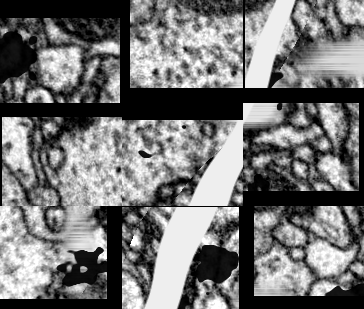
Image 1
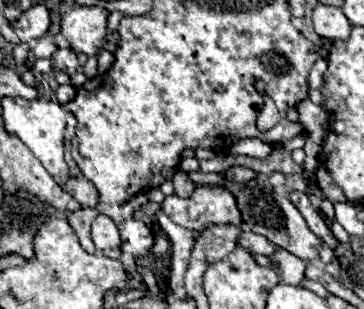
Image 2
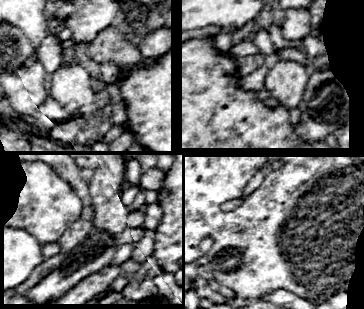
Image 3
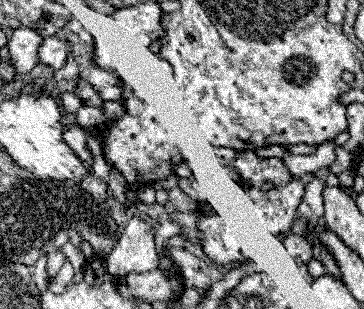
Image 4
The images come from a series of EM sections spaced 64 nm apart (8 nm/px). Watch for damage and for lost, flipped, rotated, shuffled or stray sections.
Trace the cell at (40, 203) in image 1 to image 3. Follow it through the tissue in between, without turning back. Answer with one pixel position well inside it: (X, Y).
(155, 44)

